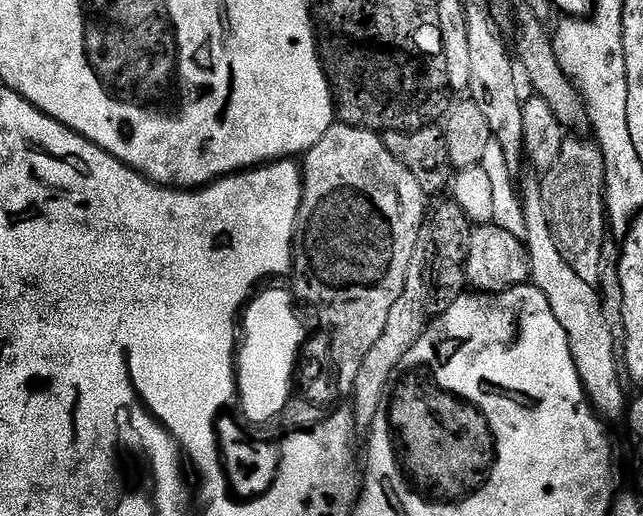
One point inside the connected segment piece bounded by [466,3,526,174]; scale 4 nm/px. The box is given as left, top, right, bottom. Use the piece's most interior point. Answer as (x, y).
(493, 87)

